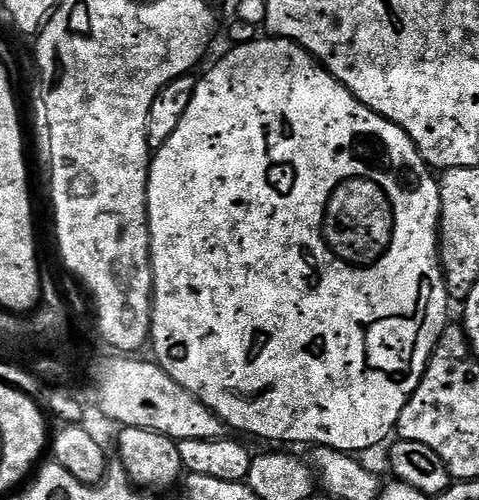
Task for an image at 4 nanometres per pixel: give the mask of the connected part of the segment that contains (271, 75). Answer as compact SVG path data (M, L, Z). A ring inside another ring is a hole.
M261 36L261 37L258 37L258 38L257 38L257 39L256 39L256 40L254 40L254 41L252 41L252 42L243 42L243 43L240 43L240 44L237 44L237 45L234 45L234 46L233 46L233 47L232 47L232 49L233 49L233 51L231 51L231 52L230 52L230 54L225 54L225 55L223 55L223 56L222 56L222 58L221 58L221 59L219 59L219 60L218 60L218 62L217 62L217 63L215 63L215 64L214 64L214 66L213 66L213 67L211 67L211 68L210 68L210 70L209 70L209 71L207 71L207 72L206 72L206 74L205 74L205 75L203 75L203 76L202 76L202 75L200 75L200 78L199 78L199 81L198 81L198 83L197 83L197 87L196 87L196 88L195 88L195 96L191 96L191 104L187 104L187 112L183 112L183 120L179 120L179 128L175 128L175 132L171 132L171 136L167 136L167 140L166 140L166 141L165 141L165 142L164 142L164 144L163 144L163 145L162 145L162 146L160 146L160 148L159 148L159 149L157 149L157 150L156 150L156 151L155 151L155 153L154 153L154 154L153 154L153 155L152 155L152 158L151 158L151 161L150 161L150 163L149 163L149 179L148 179L148 180L147 180L147 212L148 212L148 213L149 213L149 259L150 259L150 260L151 260L151 272L152 272L152 273L153 273L153 315L152 315L152 316L151 316L151 328L150 328L150 329L149 329L149 337L150 337L150 339L151 339L151 350L152 350L152 346L153 346L153 354L154 354L154 355L153 355L153 354L152 354L152 357L153 357L153 358L154 358L154 359L155 359L155 361L156 361L156 363L157 363L157 365L159 365L159 366L161 366L161 367L162 367L162 368L163 368L163 372L167 372L167 376L171 376L171 380L175 380L175 384L179 384L179 385L180 385L180 386L182 386L182 387L183 387L183 388L187 388L187 392L191 392L191 393L192 393L192 394L194 394L194 395L195 395L195 396L196 396L196 398L198 398L198 399L199 399L199 400L200 400L200 402L202 402L202 403L203 403L203 404L207 404L207 408L211 408L211 412L215 412L215 416L219 416L219 417L220 417L220 418L221 418L221 419L223 419L223 420L224 420L224 421L225 421L225 424L226 424L226 427L229 427L229 428L230 428L230 429L231 429L231 430L232 430L232 431L233 431L233 429L235 429L235 430L242 430L242 432L243 432L243 433L245 433L245 434L250 434L250 436L251 436L251 437L253 437L253 438L266 438L266 440L267 440L267 441L269 441L269 442L314 442L314 443L313 443L313 444L312 444L312 445L313 445L313 446L314 446L314 447L317 447L317 448L324 448L324 449L326 449L326 450L340 450L340 451L341 451L341 453L343 453L343 454L352 454L352 455L356 455L356 454L357 454L357 453L358 453L358 451L357 451L357 450L369 450L369 449L371 449L371 448L372 448L372 446L377 446L377 445L379 445L379 444L380 444L380 442L381 442L381 441L383 441L383 440L384 440L384 438L385 438L385 437L387 437L387 436L388 436L388 434L390 434L390 435L392 435L392 434L393 434L393 433L394 433L394 431L396 431L396 428L397 428L397 421L398 421L398 420L399 420L399 416L400 416L400 415L401 415L401 413L402 413L402 412L403 412L403 408L404 408L404 407L405 407L405 405L406 405L406 404L407 404L407 400L411 400L411 396L412 396L412 395L413 395L413 393L414 393L414 392L415 392L415 388L419 388L419 380L420 380L420 379L421 379L421 377L422 377L422 376L423 376L423 372L424 372L424 371L425 371L425 369L426 369L426 368L427 368L427 364L428 364L428 363L429 363L429 357L431 357L431 356L432 356L432 355L433 355L433 350L434 350L434 348L435 348L435 347L437 347L437 341L439 341L439 340L440 340L440 338L441 338L441 333L443 333L443 331L445 331L445 328L446 328L446 326L448 326L448 325L450 325L450 322L451 322L451 318L449 318L449 305L451 305L451 299L450 299L450 297L449 297L449 290L448 290L448 288L446 288L446 287L445 287L445 274L444 274L444 273L443 273L443 271L441 271L441 260L440 260L440 257L439 257L439 227L440 227L440 224L441 224L441 184L440 184L440 181L438 181L438 179L437 179L437 178L436 178L436 177L435 177L435 174L434 174L434 171L433 171L433 170L432 170L432 169L431 169L431 167L429 167L429 165L427 165L427 164L426 164L426 162L425 162L425 161L424 161L424 160L423 160L423 156L422 156L422 155L421 155L421 153L420 153L420 152L418 152L418 150L417 150L417 145L416 145L416 144L414 144L414 143L413 143L413 142L412 142L412 140L411 140L411 139L410 139L410 138L409 138L409 134L408 134L408 133L407 133L407 132L403 132L403 128L399 128L399 127L398 127L398 126L396 126L396 125L395 125L395 123L394 123L394 122L388 122L388 121L387 121L387 120L386 120L386 118L384 118L384 117L383 117L383 116L379 116L379 115L378 115L378 114L377 114L377 113L376 113L376 112L375 112L375 111L373 111L373 110L372 110L372 109L371 109L371 108L367 108L367 107L366 107L366 106L365 106L365 105L363 105L363 104L362 104L362 103L361 103L361 101L359 101L359 99L357 99L357 98L356 98L356 96L355 96L355 95L354 95L354 94L353 94L353 93L351 93L351 92L350 92L350 90L349 90L349 89L347 89L347 87L345 87L345 86L344 86L344 85L343 85L343 84L342 84L342 83L341 83L341 81L340 81L340 80L338 80L338 79L337 79L337 78L336 78L336 77L335 77L335 76L331 76L331 75L330 75L330 74L329 74L329 72L328 72L328 70L326 70L326 69L325 69L325 67L324 67L324 66L322 66L322 65L321 65L321 63L320 63L320 62L318 62L318 61L317 61L317 59L316 59L316 58L314 58L314 57L313 57L313 55L312 55L312 54L309 54L309 53L307 53L307 51L306 51L306 50L305 50L305 49L304 49L304 48L302 48L302 46L300 46L300 45L299 45L299 43L298 43L298 42L292 42L292 41L291 41L291 40L287 40L287 39L286 39L286 38L278 38L278 37L276 37L276 36Z

